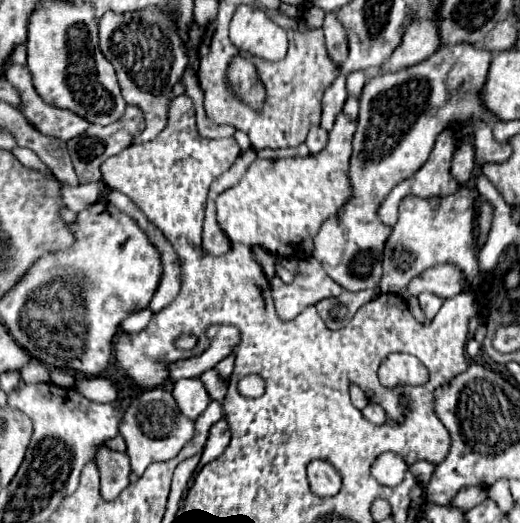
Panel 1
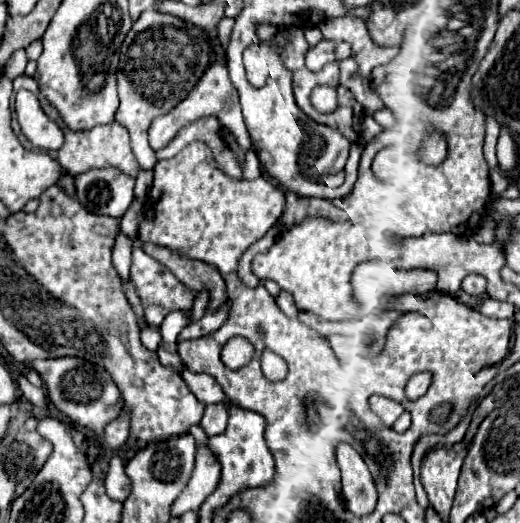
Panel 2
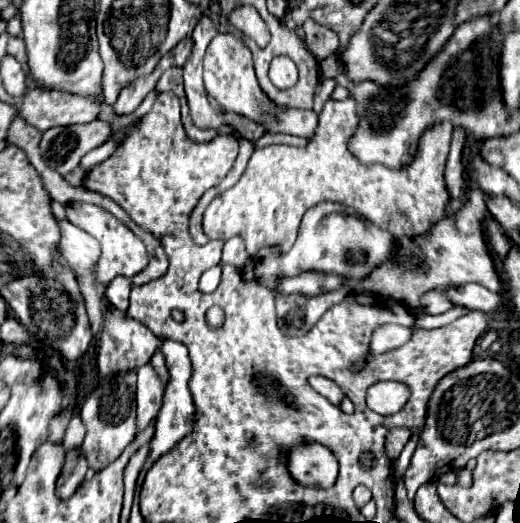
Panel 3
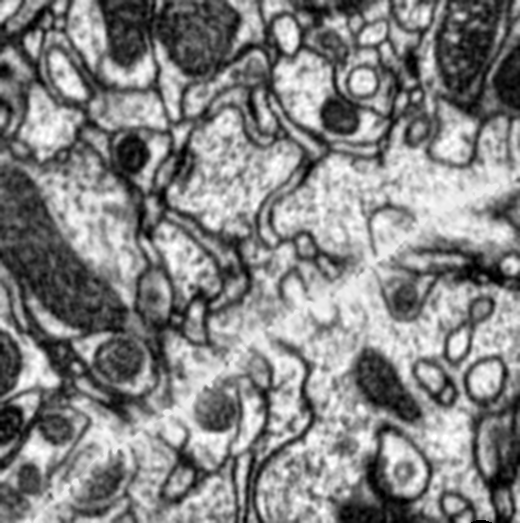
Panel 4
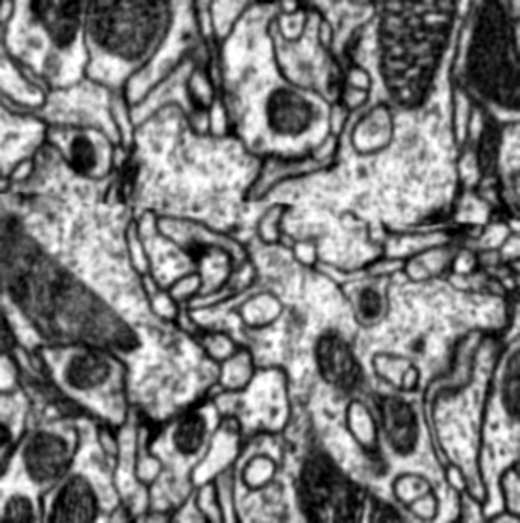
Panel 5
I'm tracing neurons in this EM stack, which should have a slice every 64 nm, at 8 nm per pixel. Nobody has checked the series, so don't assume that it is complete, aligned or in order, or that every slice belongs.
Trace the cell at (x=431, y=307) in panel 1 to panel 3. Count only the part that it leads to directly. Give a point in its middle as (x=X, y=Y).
(x=436, y=304)

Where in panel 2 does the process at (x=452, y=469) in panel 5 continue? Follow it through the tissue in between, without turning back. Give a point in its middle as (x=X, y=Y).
(x=434, y=522)

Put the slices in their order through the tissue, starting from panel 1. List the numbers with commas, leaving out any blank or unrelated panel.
1, 3, 4, 2, 5

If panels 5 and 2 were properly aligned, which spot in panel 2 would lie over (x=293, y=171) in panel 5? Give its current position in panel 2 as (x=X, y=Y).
(x=317, y=220)

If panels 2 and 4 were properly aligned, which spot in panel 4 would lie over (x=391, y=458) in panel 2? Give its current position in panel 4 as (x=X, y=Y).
(x=442, y=430)

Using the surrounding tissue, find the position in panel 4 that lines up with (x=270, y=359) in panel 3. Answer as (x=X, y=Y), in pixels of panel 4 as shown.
(x=383, y=346)

